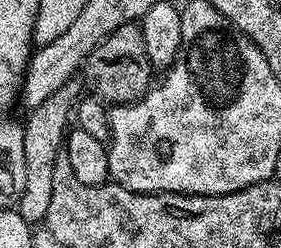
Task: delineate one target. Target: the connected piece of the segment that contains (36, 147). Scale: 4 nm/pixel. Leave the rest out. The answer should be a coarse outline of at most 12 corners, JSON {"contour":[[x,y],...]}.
{"contour":[[83,80],[29,108],[22,123],[26,181],[16,209],[38,225],[52,202]]}

